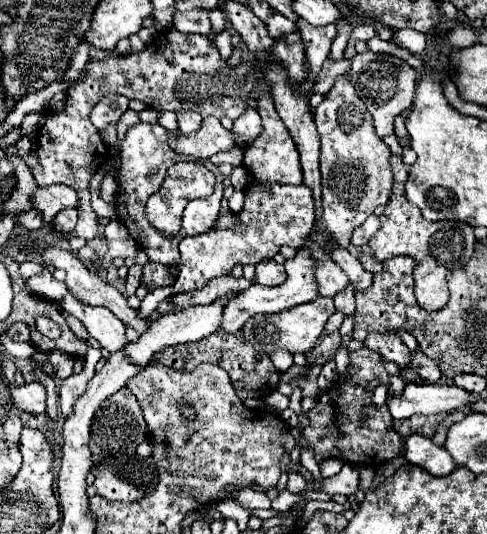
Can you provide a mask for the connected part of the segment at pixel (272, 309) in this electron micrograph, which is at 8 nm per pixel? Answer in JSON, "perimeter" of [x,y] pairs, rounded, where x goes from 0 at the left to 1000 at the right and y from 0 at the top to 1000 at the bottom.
{"perimeter":[[[618,463],[618,470],[610,470],[610,478],[602,485],[585,489],[585,504],[589,504],[589,526],[573,537],[540,537],[520,530],[507,545],[495,545],[491,552],[483,552],[462,575],[458,575],[458,601],[450,620],[458,624],[487,624],[507,597],[515,597],[520,590],[532,586],[573,586],[585,579],[598,579],[606,571],[618,567],[634,567],[651,560],[651,534],[647,534],[647,519],[643,519],[643,504],[639,504],[639,481],[630,481],[630,463]]]}

